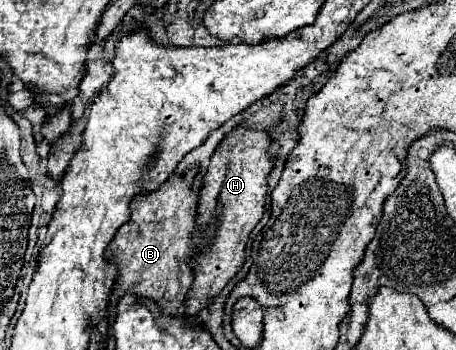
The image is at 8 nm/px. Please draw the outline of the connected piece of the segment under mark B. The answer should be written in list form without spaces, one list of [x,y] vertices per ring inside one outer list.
[[[172,175],[166,183],[158,187],[154,193],[144,193],[132,199],[130,211],[132,217],[126,225],[122,225],[106,249],[106,259],[118,267],[116,279],[120,285],[116,287],[118,299],[126,293],[134,293],[142,299],[152,299],[162,315],[178,315],[182,301],[186,299],[186,289],[190,289],[190,273],[186,273],[186,253],[190,253],[190,237],[194,235],[194,221],[196,221],[196,201],[198,201],[198,183],[190,183],[182,175]]]

